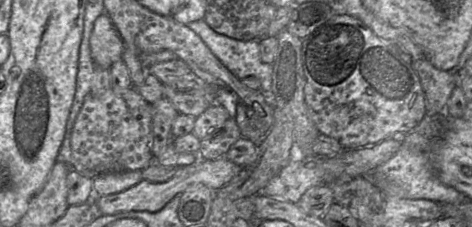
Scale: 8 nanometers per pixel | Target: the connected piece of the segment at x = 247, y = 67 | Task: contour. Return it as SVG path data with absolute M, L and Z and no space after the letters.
M204 19L193 21L188 26L203 40L207 48L236 78L241 80L248 76L254 76L260 81L261 87L271 87L273 66L261 60L259 40L243 41L230 38L214 31Z

